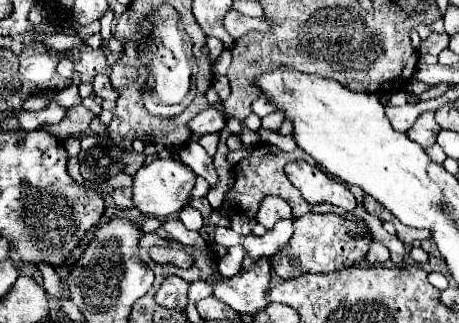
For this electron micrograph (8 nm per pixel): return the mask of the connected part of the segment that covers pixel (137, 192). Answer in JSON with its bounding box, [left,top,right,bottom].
[132,159,194,217]

